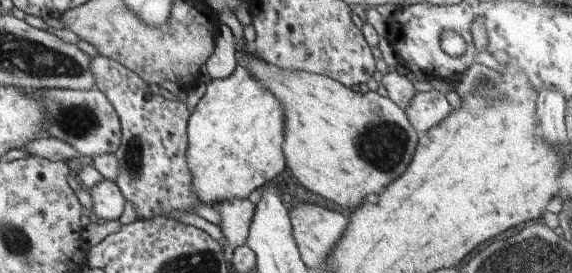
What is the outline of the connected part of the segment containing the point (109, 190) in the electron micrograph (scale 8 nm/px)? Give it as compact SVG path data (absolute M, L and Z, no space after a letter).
M103 179L89 189L92 198L92 210L100 219L117 220L123 212L125 198L117 183Z

